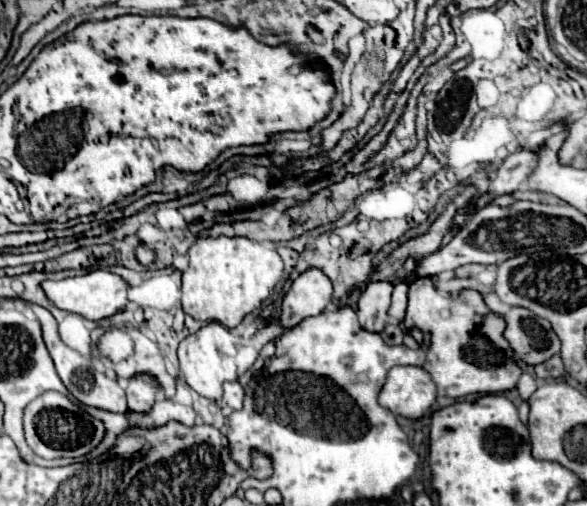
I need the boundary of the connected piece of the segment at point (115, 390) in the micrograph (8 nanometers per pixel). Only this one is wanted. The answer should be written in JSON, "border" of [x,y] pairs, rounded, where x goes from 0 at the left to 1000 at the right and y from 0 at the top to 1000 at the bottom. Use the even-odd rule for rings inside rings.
{"border":[[[51,601],[51,609],[58,613],[58,621],[65,625],[65,632],[72,640],[75,676],[78,676],[78,688],[82,688],[92,719],[95,719],[99,743],[106,747],[106,755],[112,759],[112,767],[123,775],[123,783],[129,791],[136,791],[140,798],[150,798],[150,802],[160,802],[160,806],[174,806],[174,810],[187,810],[187,814],[218,814],[218,806],[215,806],[215,775],[208,771],[208,763],[198,751],[187,751],[177,735],[157,731],[150,708],[143,708],[129,692],[116,688],[102,672],[102,664],[99,664],[99,636],[95,636],[95,628],[78,609],[72,609],[65,601]]]}

